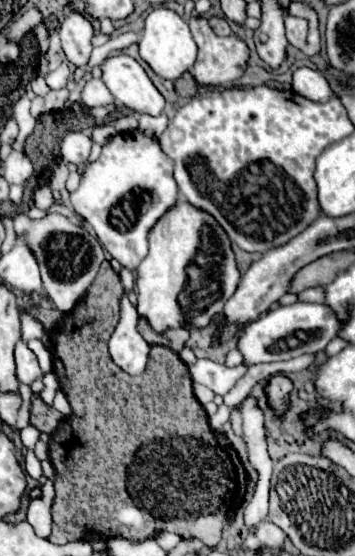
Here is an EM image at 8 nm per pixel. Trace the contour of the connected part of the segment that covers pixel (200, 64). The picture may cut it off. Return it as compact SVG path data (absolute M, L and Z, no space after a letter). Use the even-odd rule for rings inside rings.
M192 17L190 19L190 31L192 37L198 45L198 59L194 65L194 77L200 85L222 85L222 87L234 87L236 81L244 75L246 67L248 67L248 45L242 39L236 39L234 35L230 37L218 37L206 19L202 17Z

